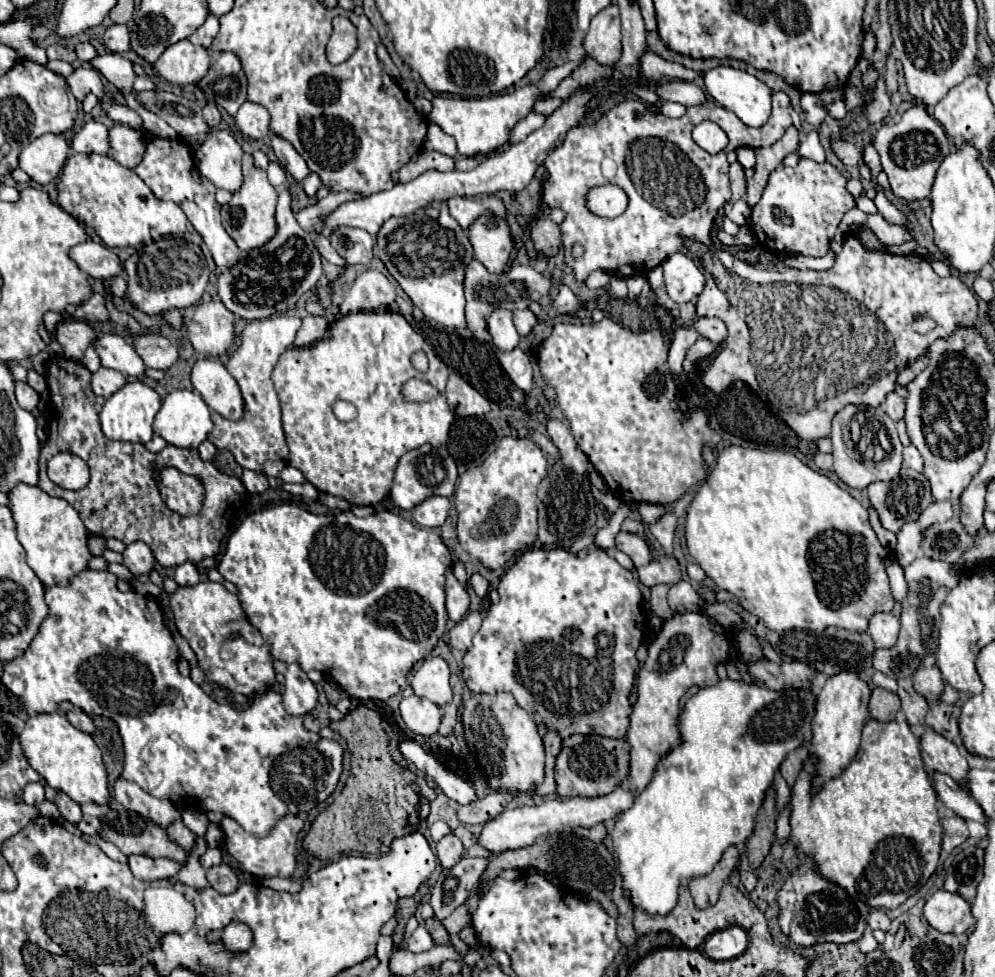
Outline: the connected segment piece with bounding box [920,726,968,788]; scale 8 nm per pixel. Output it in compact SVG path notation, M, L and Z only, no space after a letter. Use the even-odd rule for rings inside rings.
M926 726L924 734L920 736L920 750L922 750L922 760L924 760L926 770L944 772L952 776L962 788L968 788L964 784L968 762L966 762L966 756L956 748L954 742L946 740L942 734Z

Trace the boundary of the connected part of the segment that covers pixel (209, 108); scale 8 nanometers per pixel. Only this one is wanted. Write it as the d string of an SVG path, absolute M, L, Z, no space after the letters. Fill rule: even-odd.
M206 104L206 106L202 108L202 116L204 116L204 122L206 122L210 128L216 128L216 126L220 124L220 120L222 120L220 110L218 110L214 104Z

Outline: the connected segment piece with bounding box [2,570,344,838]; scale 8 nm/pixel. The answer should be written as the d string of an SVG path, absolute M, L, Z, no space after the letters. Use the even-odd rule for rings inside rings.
M84 570L78 576L72 578L70 586L66 588L48 588L46 590L46 604L50 606L50 614L44 620L44 624L40 626L38 636L32 640L32 644L28 646L28 650L10 660L4 668L2 674L2 682L6 684L8 690L12 690L20 704L24 706L24 712L28 716L32 714L40 714L40 712L54 712L58 708L58 704L62 700L70 700L74 706L82 708L84 712L92 712L92 714L100 714L100 716L108 716L112 718L118 728L120 728L120 736L124 742L124 770L122 770L122 778L136 782L144 792L160 798L160 800L170 800L172 804L176 804L178 808L192 808L192 810L200 810L200 812L220 812L226 814L230 818L234 818L246 832L262 838L268 836L270 830L276 826L276 822L286 816L286 814L298 814L298 812L310 812L312 808L316 808L318 804L326 802L326 798L336 790L336 784L340 780L342 774L342 762L344 762L344 750L340 746L340 742L336 740L326 740L316 732L308 732L304 728L304 716L290 716L284 706L282 706L282 696L280 692L268 690L264 694L256 694L250 702L250 706L242 712L238 712L232 706L226 704L218 704L214 698L210 698L198 684L194 684L188 676L182 676L178 672L178 648L174 644L174 638L170 634L170 630L166 628L166 624L162 622L162 610L154 598L148 598L138 594L136 590L130 592L120 592L116 588L116 576L112 572L96 572L96 570ZM272 756L272 764L262 764L264 758Z

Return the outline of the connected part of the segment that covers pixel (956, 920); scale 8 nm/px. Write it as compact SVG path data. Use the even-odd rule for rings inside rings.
M936 890L924 906L928 924L940 932L964 934L976 924L970 904L960 896L946 890Z

